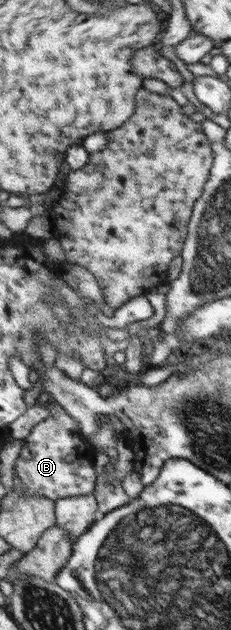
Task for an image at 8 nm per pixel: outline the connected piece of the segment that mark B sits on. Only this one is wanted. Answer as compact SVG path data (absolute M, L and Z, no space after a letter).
M60 403L53 405L53 417L39 423L25 440L16 471L26 493L32 497L48 497L56 502L70 497L94 495L100 475L94 468L94 457L100 452L80 432L80 424Z

